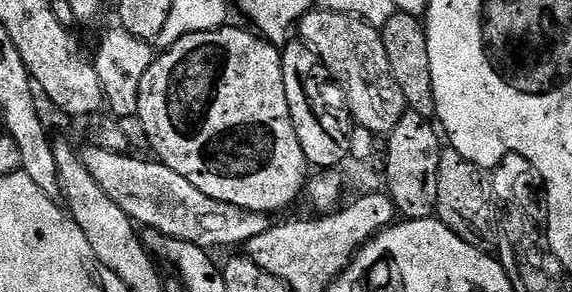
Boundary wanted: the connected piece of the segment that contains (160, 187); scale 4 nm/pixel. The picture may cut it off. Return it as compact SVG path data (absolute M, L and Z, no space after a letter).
M91 146L85 147L85 149L82 152L82 159L86 170L90 170L90 178L94 178L94 182L98 182L98 186L102 186L102 190L106 190L106 194L110 194L110 198L114 198L114 202L118 202L118 206L122 206L122 210L126 210L126 214L133 222L140 226L145 224L143 226L145 229L160 232L175 240L197 244L199 248L205 250L212 250L212 247L224 248L227 244L247 245L250 238L258 238L258 234L266 234L266 230L270 226L269 217L265 213L247 212L238 206L218 202L214 198L202 194L202 190L198 190L198 186L186 182L186 178L182 178L182 174L174 174L174 170L170 170L170 166L161 164L155 158L139 160L138 157L132 156L133 154L128 152L111 152Z

